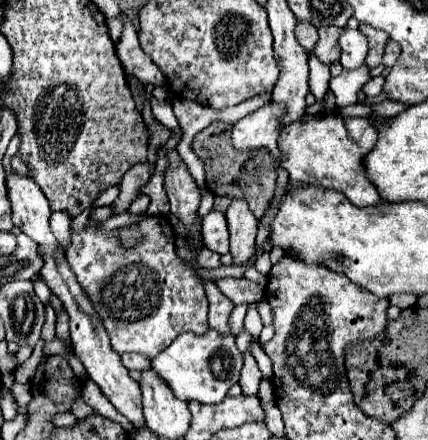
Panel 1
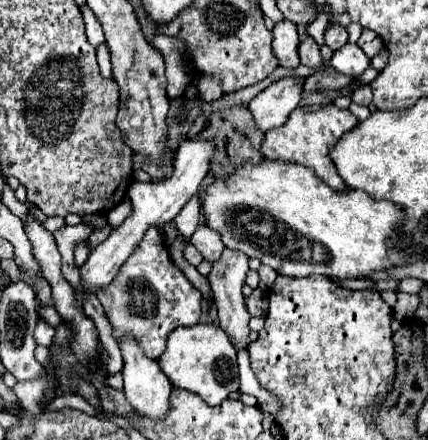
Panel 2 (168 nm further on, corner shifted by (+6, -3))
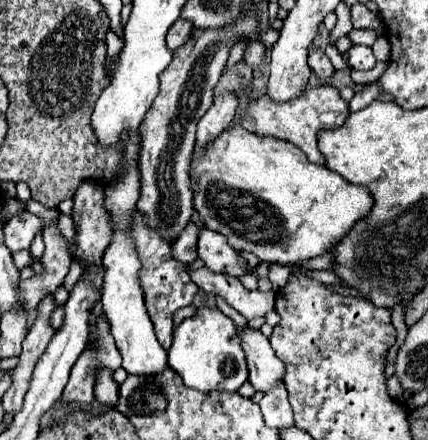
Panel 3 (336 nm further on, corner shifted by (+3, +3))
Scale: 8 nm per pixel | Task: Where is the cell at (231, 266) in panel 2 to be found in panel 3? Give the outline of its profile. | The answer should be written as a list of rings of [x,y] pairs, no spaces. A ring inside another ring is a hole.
[[[241,330],[241,346],[247,356],[249,366],[249,384],[257,392],[269,392],[283,382],[285,364],[275,356],[269,340],[259,330]]]

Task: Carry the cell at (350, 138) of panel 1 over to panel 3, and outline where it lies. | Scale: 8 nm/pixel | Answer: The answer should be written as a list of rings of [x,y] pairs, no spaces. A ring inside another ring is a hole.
[[[319,86],[313,90],[303,90],[301,96],[291,98],[287,102],[275,102],[267,94],[249,100],[247,108],[241,112],[241,124],[261,136],[273,136],[279,140],[287,140],[295,144],[299,150],[307,154],[311,162],[323,164],[323,156],[317,150],[317,132],[319,128],[337,128],[349,116],[347,102],[339,96],[339,90],[333,86]]]

